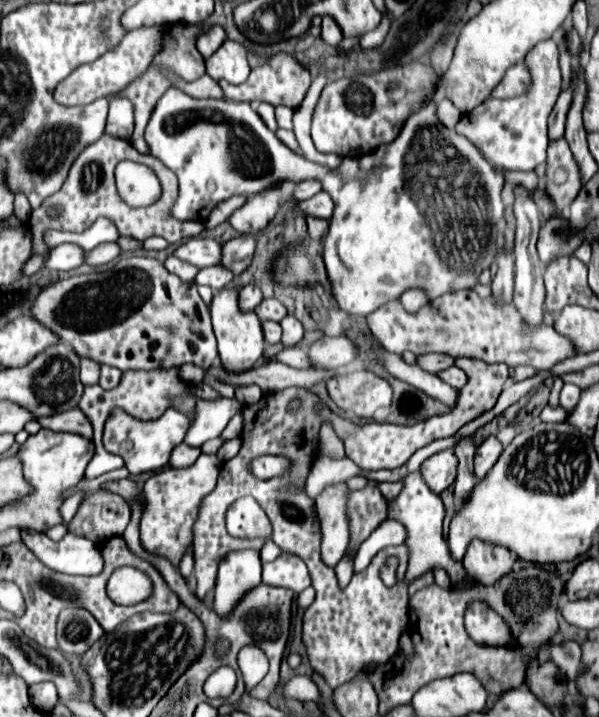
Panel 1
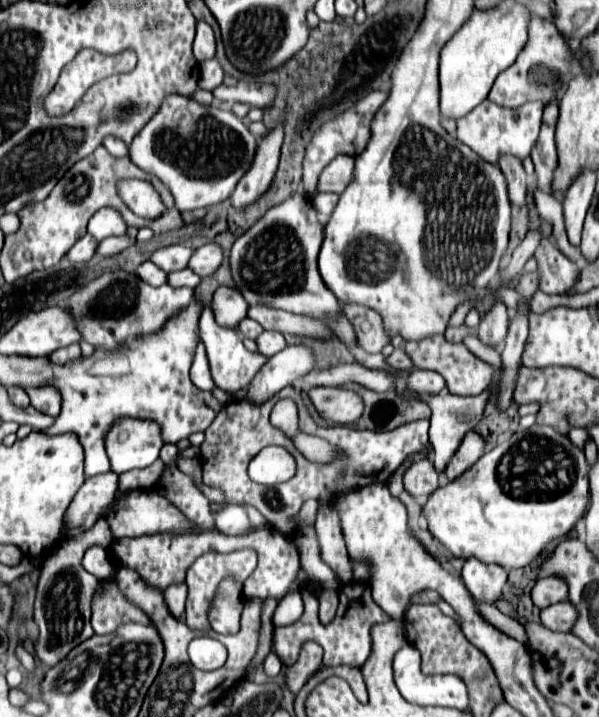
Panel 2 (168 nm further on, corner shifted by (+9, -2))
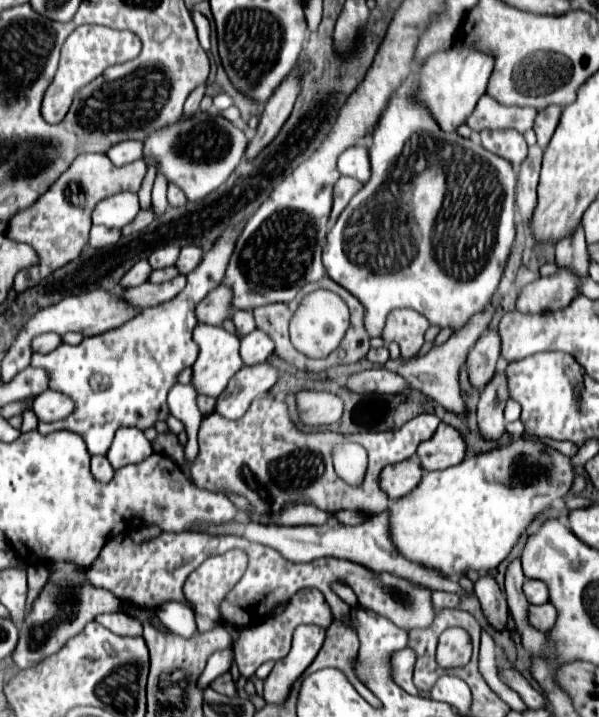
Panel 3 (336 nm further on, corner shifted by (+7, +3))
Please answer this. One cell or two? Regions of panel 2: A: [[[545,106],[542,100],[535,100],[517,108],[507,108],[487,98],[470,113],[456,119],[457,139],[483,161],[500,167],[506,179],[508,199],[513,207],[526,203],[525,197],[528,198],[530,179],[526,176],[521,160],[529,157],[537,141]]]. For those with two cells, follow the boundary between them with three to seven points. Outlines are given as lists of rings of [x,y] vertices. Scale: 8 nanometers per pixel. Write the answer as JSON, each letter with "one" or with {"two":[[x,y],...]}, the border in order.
{"A":{"two":[[520,160],[509,154],[498,160],[498,166]]}}

